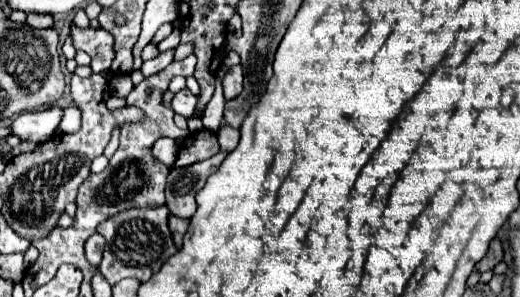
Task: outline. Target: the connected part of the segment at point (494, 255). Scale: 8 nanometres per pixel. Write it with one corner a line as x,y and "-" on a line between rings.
493,239
491,241
491,247
489,247
489,253
477,263
477,267
475,267
475,271
477,273
485,273
485,271
491,271
499,261
503,259
503,247
501,247
501,243
499,243
499,239

